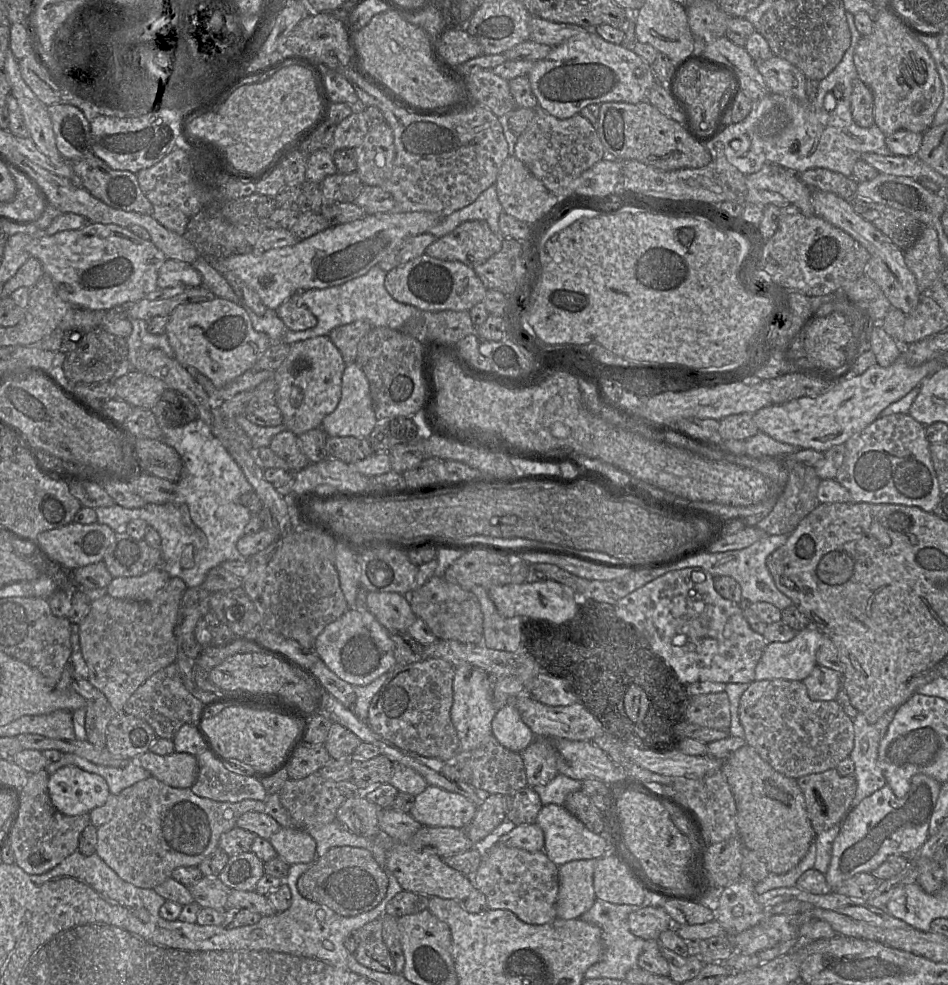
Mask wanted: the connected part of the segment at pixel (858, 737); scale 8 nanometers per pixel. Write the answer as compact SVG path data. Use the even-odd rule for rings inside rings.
M890 709L873 724L860 712L853 719L854 747L849 758L855 765L853 775L857 781L857 790L852 808L887 784L878 762L878 748L896 710Z

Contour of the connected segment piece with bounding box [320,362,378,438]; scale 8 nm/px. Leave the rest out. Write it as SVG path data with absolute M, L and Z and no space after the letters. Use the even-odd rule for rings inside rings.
M356 362L347 364L340 401L335 410L323 418L320 428L328 436L368 438L377 423L364 371Z

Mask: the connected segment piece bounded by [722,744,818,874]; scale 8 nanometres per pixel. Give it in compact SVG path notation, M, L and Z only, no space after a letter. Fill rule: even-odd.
M748 744L725 761L722 772L735 799L737 826L743 844L766 863L770 873L784 874L794 868L818 835L808 817L797 779L776 771Z

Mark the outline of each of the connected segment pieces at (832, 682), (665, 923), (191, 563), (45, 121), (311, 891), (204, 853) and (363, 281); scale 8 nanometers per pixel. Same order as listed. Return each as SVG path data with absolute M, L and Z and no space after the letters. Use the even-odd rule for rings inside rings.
M816 665L802 682L811 700L835 700L841 688L842 675L830 668Z
M644 907L632 912L628 925L631 933L643 940L658 940L662 932L675 928L663 907Z
M200 418L190 423L175 427L162 428L162 440L173 447L182 460L182 470L176 485L175 498L165 504L146 504L141 508L127 509L118 504L109 507L95 508L97 522L108 525L112 530L121 531L132 520L142 519L152 526L161 537L161 553L163 567L170 578L181 578L188 588L201 586L208 572L227 560L246 560L237 550L238 540L244 536L244 528L252 513L240 504L241 495L252 492L253 488L247 481L239 465L231 457L221 442L212 434L209 426Z
M11 49L8 50L3 71L10 83L11 95L16 98L20 106L25 124L30 132L30 139L53 163L67 162L57 149L52 121L47 110L48 106L40 101L25 83L20 71L19 60L16 59Z
M350 846L333 847L318 858L298 882L300 893L339 915L355 917L375 909L386 897L389 879L372 853Z
M150 777L118 795L113 818L98 827L96 853L123 880L154 889L178 867L199 867L219 847L222 834L235 828L238 819L248 812L266 813L265 802L218 802L199 797L189 788L173 788Z
M375 265L366 274L343 284L297 292L301 294L303 303L317 318L318 323L315 327L302 331L287 330L283 337L283 342L291 345L301 340L325 336L337 326L358 320L368 321L372 327L387 327L401 330L408 320L423 311L412 305L396 301L385 288L384 281L386 274L386 271Z

